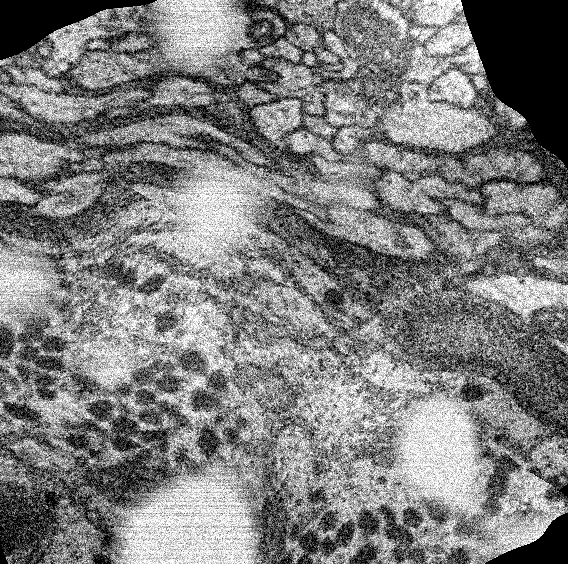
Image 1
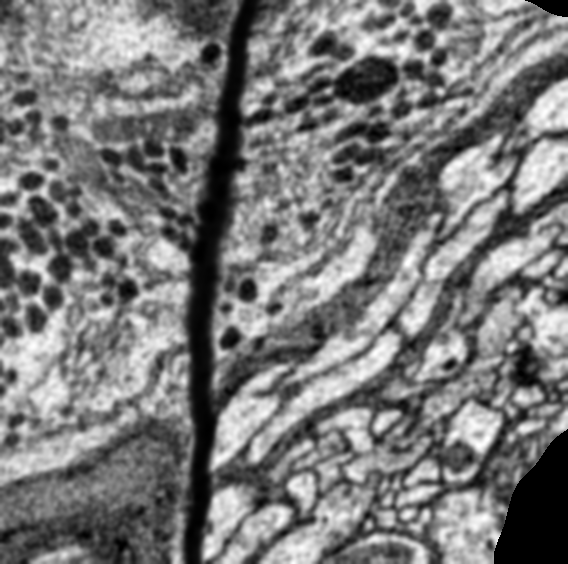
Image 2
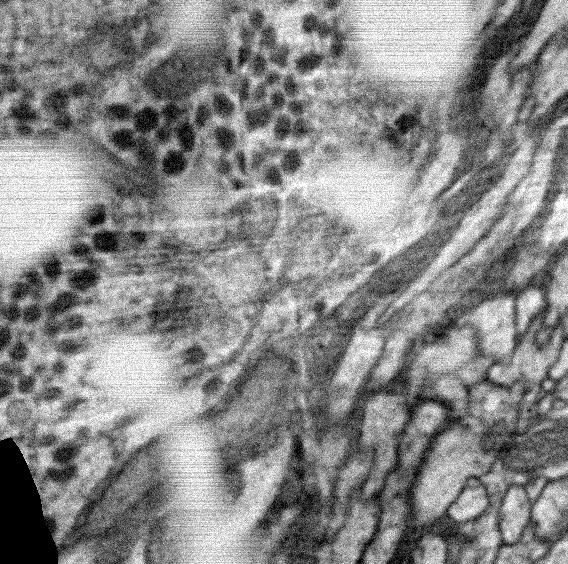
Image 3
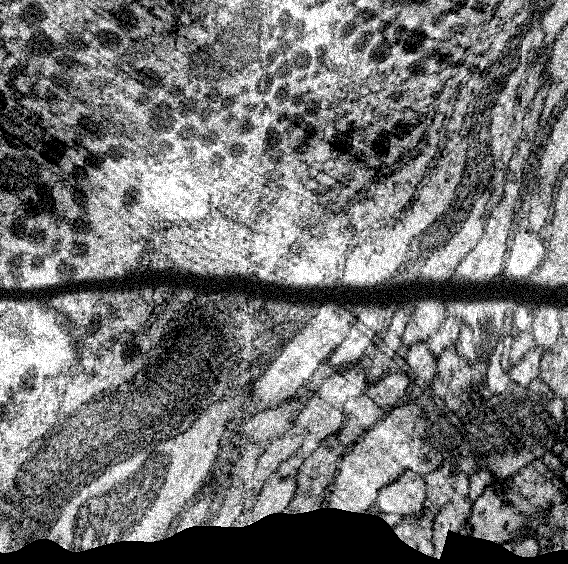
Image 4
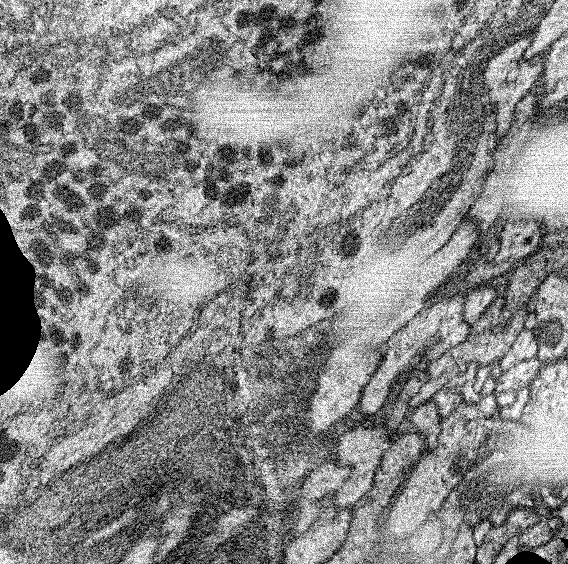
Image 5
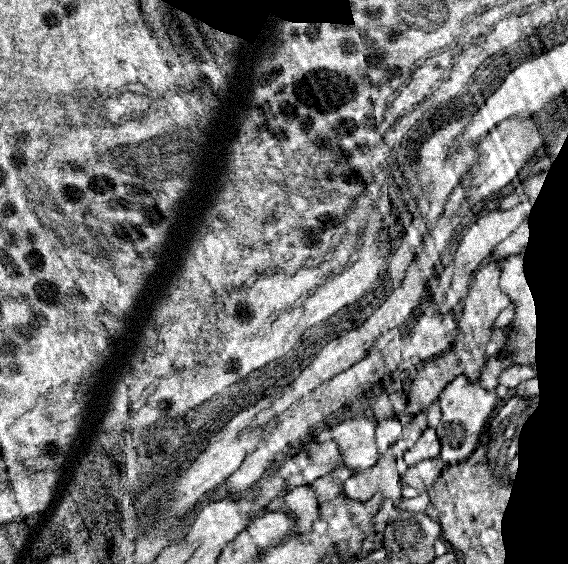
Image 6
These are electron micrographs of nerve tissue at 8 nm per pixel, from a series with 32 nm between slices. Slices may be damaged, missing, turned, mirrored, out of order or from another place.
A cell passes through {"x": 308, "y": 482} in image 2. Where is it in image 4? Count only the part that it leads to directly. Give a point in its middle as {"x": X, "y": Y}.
{"x": 423, "y": 366}

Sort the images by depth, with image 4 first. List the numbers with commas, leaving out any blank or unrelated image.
4, 1, 3, 6, 5, 2

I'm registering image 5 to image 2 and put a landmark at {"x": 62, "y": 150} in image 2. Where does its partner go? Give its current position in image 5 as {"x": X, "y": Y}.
{"x": 79, "y": 130}

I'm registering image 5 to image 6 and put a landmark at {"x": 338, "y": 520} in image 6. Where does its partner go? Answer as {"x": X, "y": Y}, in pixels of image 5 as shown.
{"x": 456, "y": 429}

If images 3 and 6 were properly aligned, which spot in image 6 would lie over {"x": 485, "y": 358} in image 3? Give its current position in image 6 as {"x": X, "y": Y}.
{"x": 343, "y": 472}

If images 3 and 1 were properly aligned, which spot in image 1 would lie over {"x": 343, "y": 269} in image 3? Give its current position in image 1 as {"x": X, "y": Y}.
{"x": 279, "y": 272}

